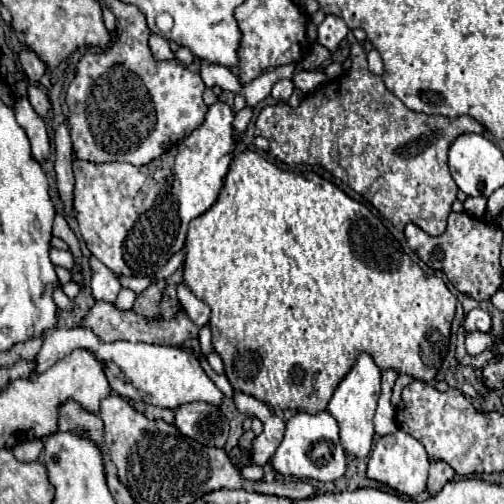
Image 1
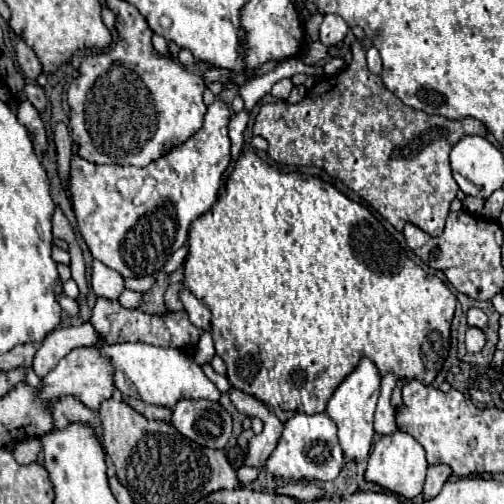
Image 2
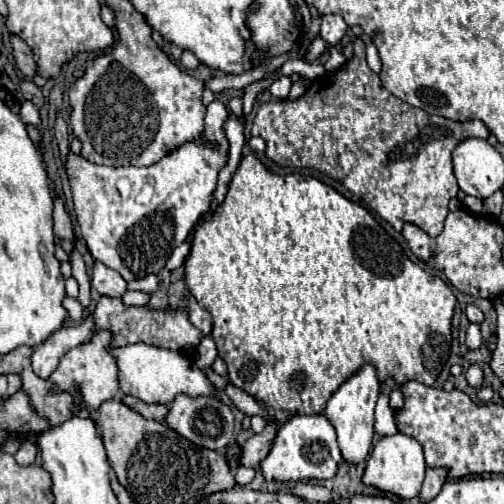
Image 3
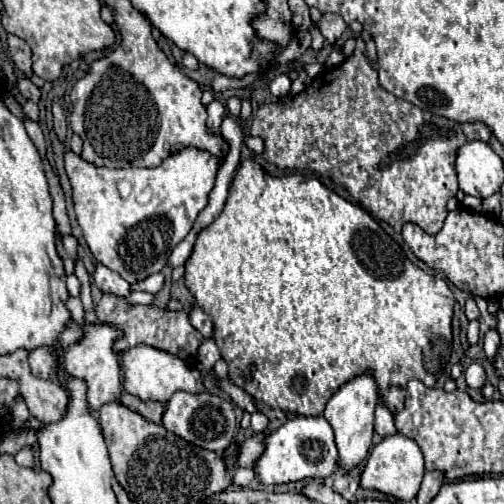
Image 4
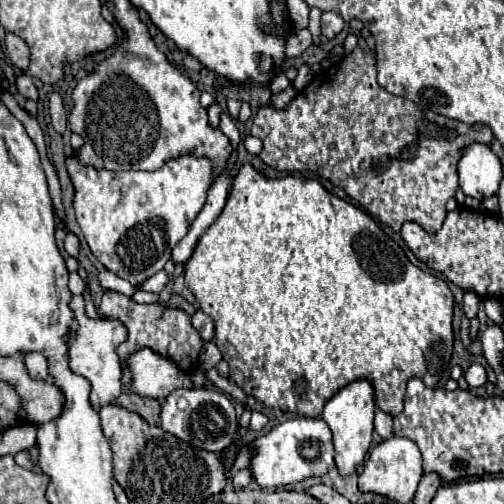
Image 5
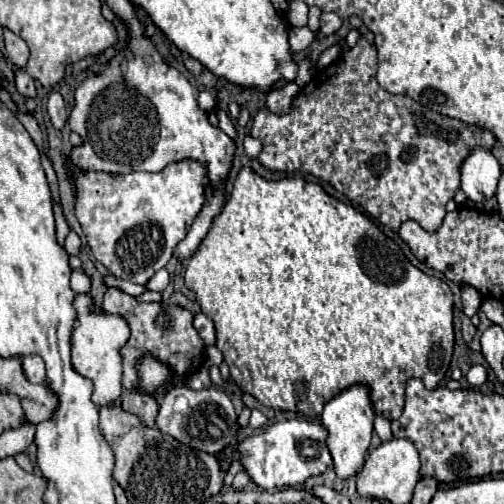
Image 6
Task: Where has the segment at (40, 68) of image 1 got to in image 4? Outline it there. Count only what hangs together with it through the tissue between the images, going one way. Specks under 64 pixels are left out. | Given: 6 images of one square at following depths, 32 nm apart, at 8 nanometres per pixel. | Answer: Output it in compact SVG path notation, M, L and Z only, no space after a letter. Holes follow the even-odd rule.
M8 36L8 46L10 46L10 56L12 56L14 64L18 66L18 70L22 70L26 78L30 78L32 76L32 50L30 50L30 46L18 36Z

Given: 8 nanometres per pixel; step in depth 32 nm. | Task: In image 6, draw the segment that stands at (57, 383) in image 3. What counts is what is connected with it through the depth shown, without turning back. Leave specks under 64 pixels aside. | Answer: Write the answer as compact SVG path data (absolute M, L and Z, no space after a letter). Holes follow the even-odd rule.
M78 294L72 304L78 314L78 326L72 332L72 368L84 378L92 380L94 384L92 402L96 404L96 408L100 408L104 404L112 404L122 392L122 382L120 382L122 380L122 358L118 350L126 344L130 330L122 316L106 314L102 310L90 312L88 306L94 302L88 294Z

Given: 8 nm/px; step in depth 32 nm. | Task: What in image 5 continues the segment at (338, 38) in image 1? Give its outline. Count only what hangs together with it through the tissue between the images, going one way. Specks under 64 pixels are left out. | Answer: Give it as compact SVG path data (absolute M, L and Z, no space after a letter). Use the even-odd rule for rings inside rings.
M324 12L321 17L321 32L326 38L334 38L344 30L344 20L340 14L334 12Z

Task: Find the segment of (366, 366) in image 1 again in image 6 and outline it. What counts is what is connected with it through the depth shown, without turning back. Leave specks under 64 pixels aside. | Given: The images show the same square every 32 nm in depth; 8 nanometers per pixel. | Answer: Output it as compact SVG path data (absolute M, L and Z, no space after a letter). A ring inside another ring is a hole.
M354 384L342 390L330 402L326 402L320 420L328 430L328 446L332 452L336 474L340 478L358 474L358 470L364 466L364 458L366 458L366 452L370 448L370 438L372 438L374 406L370 400L370 388L366 384Z

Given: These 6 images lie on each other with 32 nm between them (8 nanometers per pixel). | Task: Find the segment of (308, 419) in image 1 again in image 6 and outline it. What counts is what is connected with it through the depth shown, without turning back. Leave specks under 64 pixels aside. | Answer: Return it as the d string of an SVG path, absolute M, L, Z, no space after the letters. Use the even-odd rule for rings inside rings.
M294 418L276 422L266 432L246 438L238 444L238 452L242 456L244 468L248 476L264 490L284 488L302 484L310 476L318 476L332 466L332 454L326 444L328 430L322 426L320 420L306 420Z

